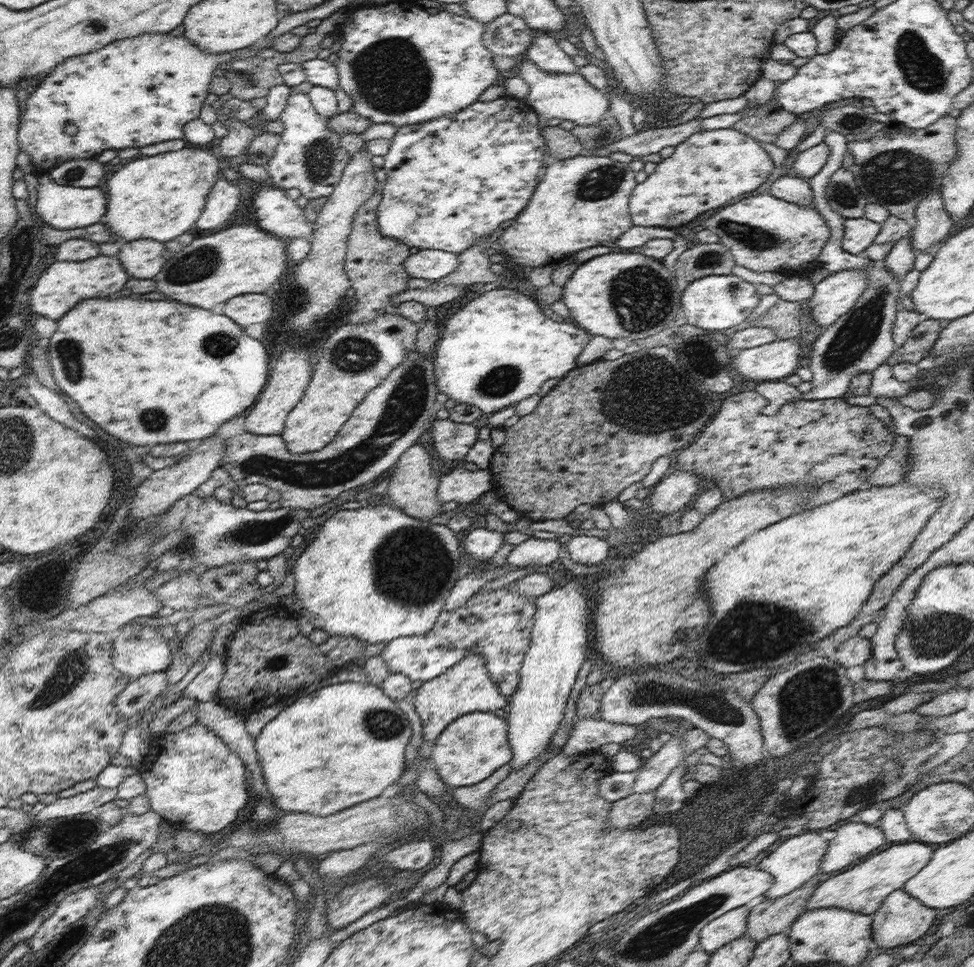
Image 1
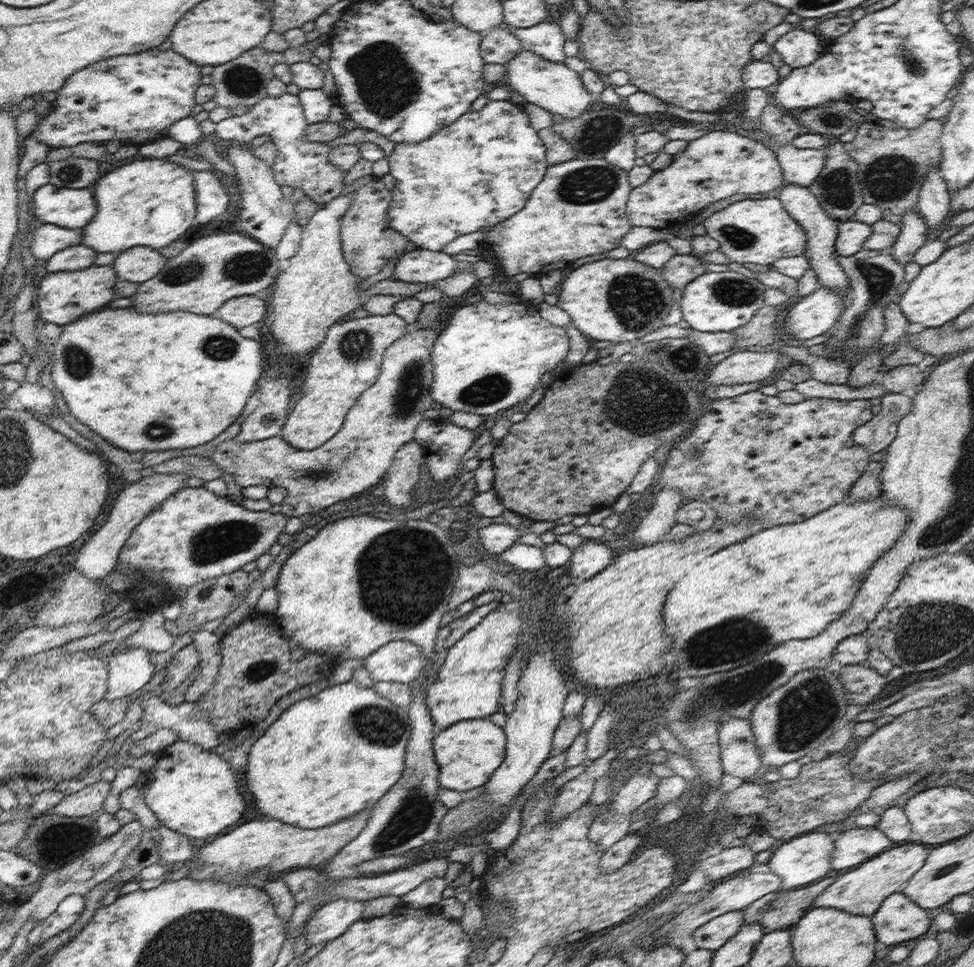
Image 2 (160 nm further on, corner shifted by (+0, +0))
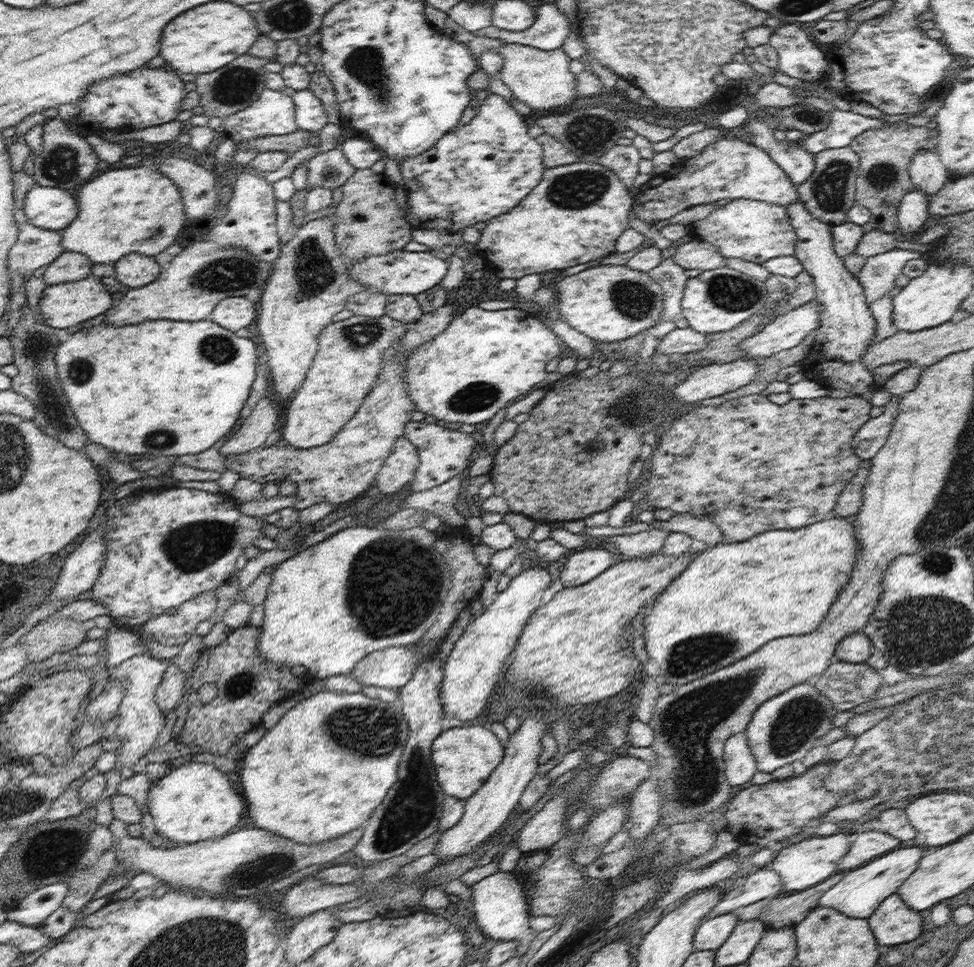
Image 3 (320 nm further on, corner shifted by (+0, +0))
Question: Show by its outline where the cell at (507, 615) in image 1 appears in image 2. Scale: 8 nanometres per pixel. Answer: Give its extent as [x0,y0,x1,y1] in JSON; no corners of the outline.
[363,640,430,683]

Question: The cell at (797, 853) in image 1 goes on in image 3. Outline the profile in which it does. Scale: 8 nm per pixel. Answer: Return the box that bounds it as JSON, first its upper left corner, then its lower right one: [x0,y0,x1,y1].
[770,832,852,890]

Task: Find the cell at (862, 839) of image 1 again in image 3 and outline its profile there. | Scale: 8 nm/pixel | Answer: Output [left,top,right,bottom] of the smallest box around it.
[840,827,900,870]

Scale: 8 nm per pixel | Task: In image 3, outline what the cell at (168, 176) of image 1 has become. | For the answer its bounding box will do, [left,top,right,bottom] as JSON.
[61,164,186,264]

